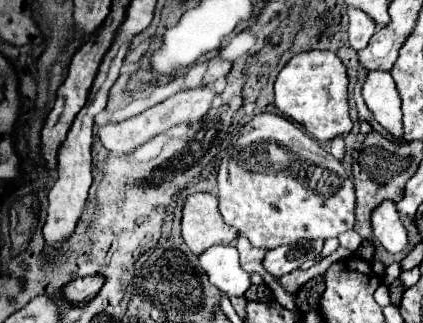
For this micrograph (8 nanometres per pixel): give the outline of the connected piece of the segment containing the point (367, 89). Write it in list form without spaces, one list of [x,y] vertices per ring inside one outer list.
[[[371,72],[367,74],[361,96],[375,116],[375,120],[393,136],[403,136],[403,122],[401,122],[401,100],[395,88],[395,80],[389,72]]]

